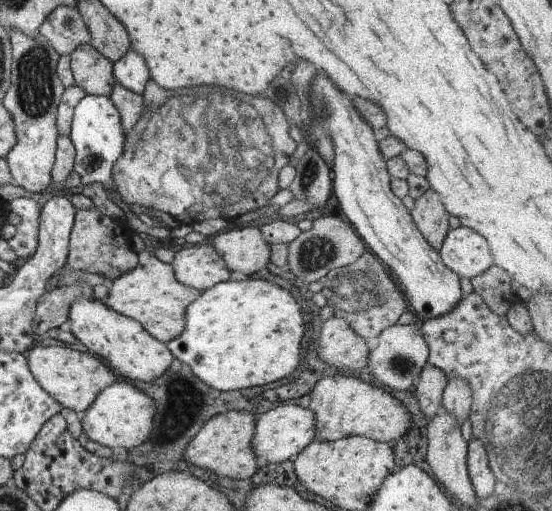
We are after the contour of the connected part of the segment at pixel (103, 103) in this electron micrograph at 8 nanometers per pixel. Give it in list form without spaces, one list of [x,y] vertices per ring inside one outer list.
[[[86,95],[74,109],[71,122],[70,140],[75,146],[74,172],[81,178],[81,186],[100,182],[121,200],[120,194],[116,192],[116,184],[112,178],[114,162],[124,152],[125,132],[122,128],[120,112],[110,97],[100,95]]]

